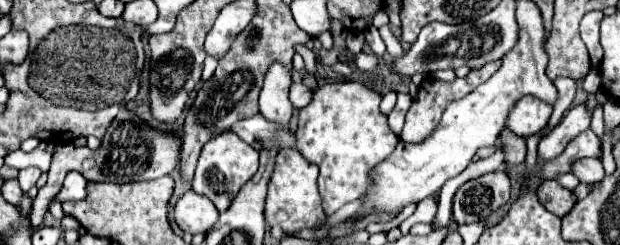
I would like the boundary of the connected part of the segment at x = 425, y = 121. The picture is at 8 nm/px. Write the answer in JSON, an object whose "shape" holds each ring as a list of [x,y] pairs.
{"shape":[[[490,62],[490,64],[486,64],[484,68],[472,70],[466,78],[456,78],[454,82],[440,82],[440,80],[432,80],[432,78],[424,80],[422,86],[420,86],[418,98],[412,102],[412,106],[410,106],[408,114],[406,114],[406,122],[404,122],[404,128],[402,128],[400,138],[402,138],[404,142],[420,142],[420,140],[428,138],[428,134],[432,134],[432,130],[436,130],[436,126],[440,124],[444,106],[448,106],[448,102],[460,100],[460,98],[464,98],[466,94],[470,94],[476,86],[480,86],[482,82],[486,82],[498,68],[500,68],[500,62]]]}

